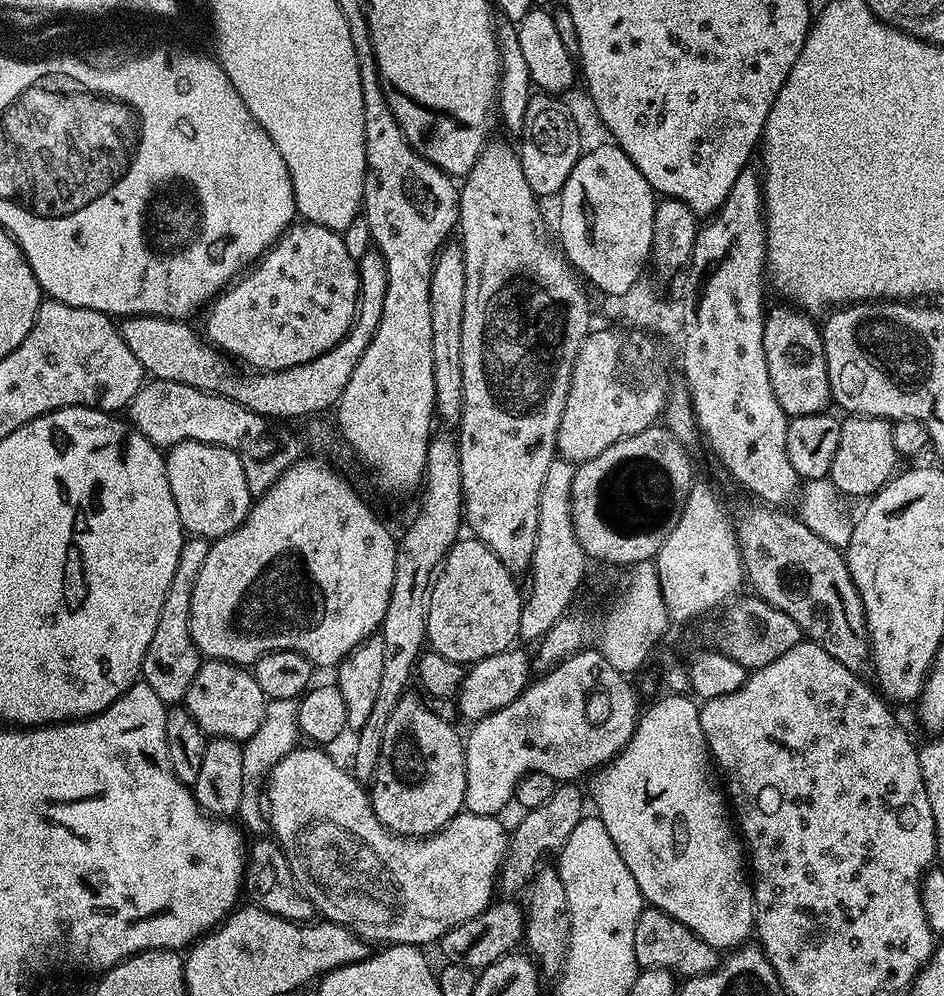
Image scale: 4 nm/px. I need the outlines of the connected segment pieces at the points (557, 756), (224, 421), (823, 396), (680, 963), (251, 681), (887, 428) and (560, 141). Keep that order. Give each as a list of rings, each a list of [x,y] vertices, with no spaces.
[[[598,650],[588,651],[575,652],[556,667],[548,669],[542,678],[533,679],[524,693],[510,702],[510,706],[502,706],[502,710],[471,725],[472,733],[466,736],[464,745],[464,808],[467,811],[496,816],[508,803],[513,803],[518,782],[528,773],[544,772],[557,782],[576,782],[581,779],[579,776],[587,777],[593,770],[615,760],[627,746],[642,712],[641,705],[636,705],[637,689],[625,673],[610,666]]]
[[[149,379],[134,394],[126,409],[127,419],[133,428],[161,450],[173,448],[187,440],[217,444],[223,448],[239,449],[244,439],[256,440],[264,432],[265,417],[246,410],[238,402],[213,392],[203,392],[173,380]]]
[[[780,302],[777,308],[769,307],[764,317],[762,350],[766,354],[770,386],[774,386],[774,398],[778,398],[778,406],[782,406],[790,418],[818,414],[833,403],[826,370],[824,338],[817,321],[815,324],[811,319],[815,320],[807,311],[784,302]]]
[[[645,906],[642,914],[638,914],[638,922],[634,922],[634,958],[641,969],[666,968],[677,977],[687,978],[712,972],[720,965],[722,956],[710,942],[702,942],[698,934],[670,918],[670,914]]]
[[[205,659],[198,666],[198,674],[194,674],[194,682],[190,682],[190,690],[186,690],[182,704],[187,708],[194,722],[202,729],[205,736],[211,738],[221,736],[227,740],[245,742],[263,724],[266,698],[262,694],[262,686],[258,686],[255,675],[247,667],[231,664],[225,660]]]
[[[847,415],[840,423],[839,442],[837,453],[834,454],[834,460],[831,463],[829,472],[829,481],[832,480],[833,489],[848,496],[869,497],[878,492],[890,480],[895,473],[895,466],[898,463],[898,457],[894,450],[894,440],[891,421],[884,420],[875,416],[854,416]]]
[[[546,94],[533,95],[531,102],[527,104],[526,118],[519,137],[521,140],[518,143],[520,165],[526,175],[526,182],[538,198],[557,195],[564,188],[570,170],[582,155],[576,123],[567,107],[553,100],[553,97]]]

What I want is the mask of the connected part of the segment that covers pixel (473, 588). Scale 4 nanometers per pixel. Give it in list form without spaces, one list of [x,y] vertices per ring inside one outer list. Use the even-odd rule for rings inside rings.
[[[461,538],[444,557],[428,593],[428,617],[426,630],[427,643],[431,651],[442,654],[442,658],[450,658],[461,666],[471,666],[482,658],[490,658],[490,654],[498,654],[502,650],[513,647],[519,637],[519,616],[522,605],[522,588],[516,585],[517,577],[482,541],[475,538]]]

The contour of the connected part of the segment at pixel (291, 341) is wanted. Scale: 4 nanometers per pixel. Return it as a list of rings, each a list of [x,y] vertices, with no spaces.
[[[296,222],[255,264],[207,305],[208,317],[204,320],[202,332],[209,344],[249,369],[262,372],[286,370],[290,366],[310,362],[338,346],[352,328],[359,293],[358,262],[346,251],[343,235],[330,231],[326,226]]]

